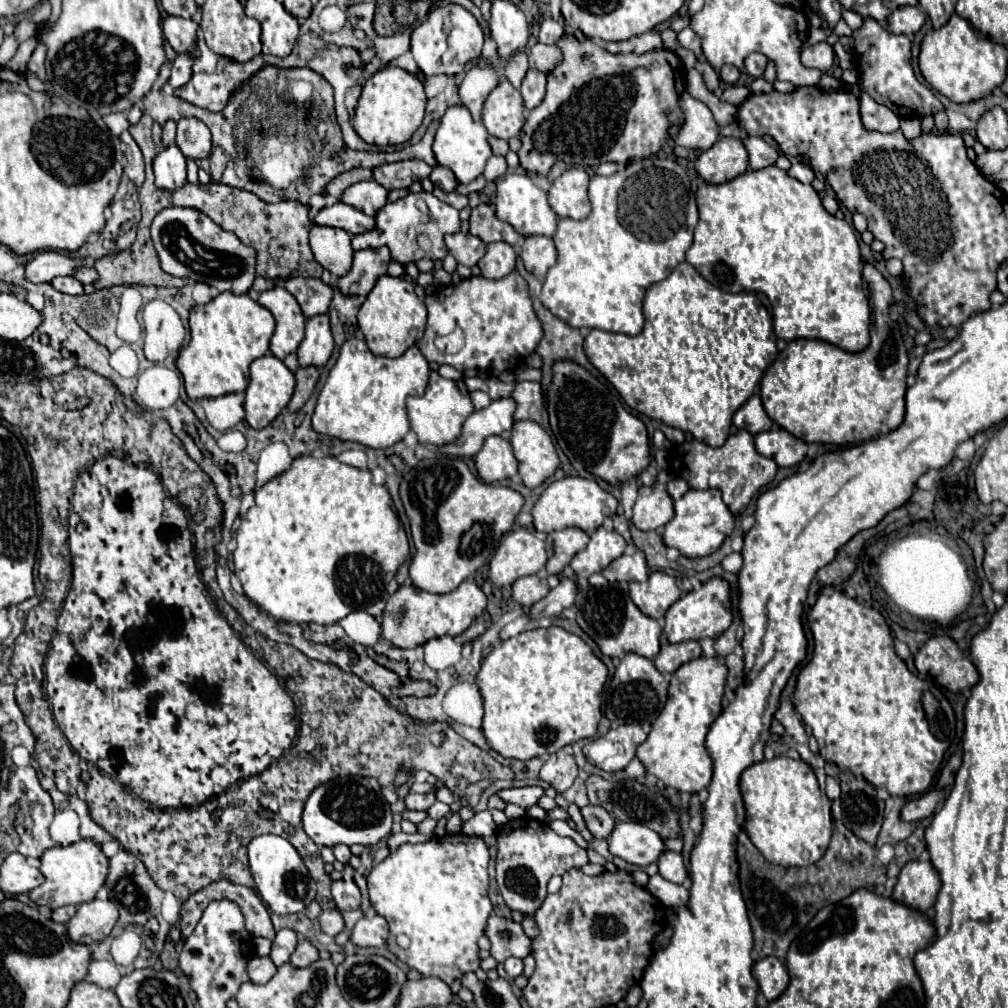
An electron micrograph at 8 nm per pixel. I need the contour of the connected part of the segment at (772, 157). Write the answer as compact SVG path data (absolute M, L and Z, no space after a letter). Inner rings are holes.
M746 138L744 140L744 146L748 150L748 156L750 156L750 168L752 170L760 170L760 168L766 168L766 166L772 166L776 160L778 160L778 150L768 146L762 138Z

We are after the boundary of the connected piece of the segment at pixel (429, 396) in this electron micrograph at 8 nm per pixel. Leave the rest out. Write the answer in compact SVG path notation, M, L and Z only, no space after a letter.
M432 372L430 384L424 396L408 398L406 404L408 404L408 418L412 424L412 430L416 432L420 444L432 444L432 446L444 446L444 444L456 442L460 438L464 420L474 412L474 406L470 402L464 382L446 380L438 372Z

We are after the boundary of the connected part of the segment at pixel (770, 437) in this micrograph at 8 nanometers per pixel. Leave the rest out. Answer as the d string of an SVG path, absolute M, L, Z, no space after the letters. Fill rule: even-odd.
M772 428L768 432L760 432L756 438L756 450L762 456L772 458L778 466L794 466L806 458L808 444L796 436L792 436L784 428Z

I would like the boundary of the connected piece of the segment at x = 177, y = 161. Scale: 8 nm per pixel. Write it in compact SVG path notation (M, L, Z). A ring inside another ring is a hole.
M176 144L162 148L154 158L156 186L162 190L180 188L186 182L186 158Z

